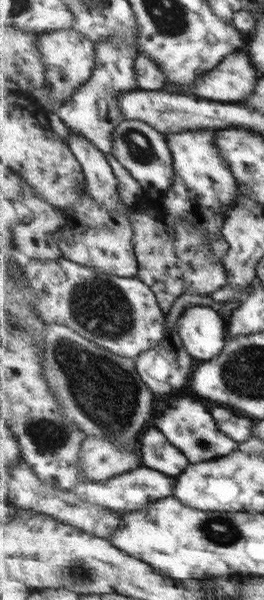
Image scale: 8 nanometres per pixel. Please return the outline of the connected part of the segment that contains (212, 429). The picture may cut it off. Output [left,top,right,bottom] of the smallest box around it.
[152,393,239,463]

